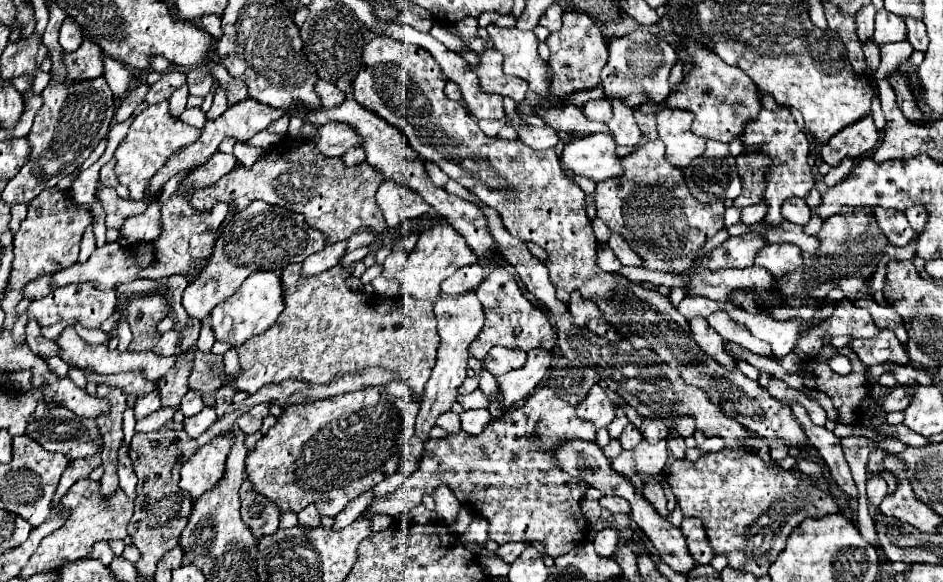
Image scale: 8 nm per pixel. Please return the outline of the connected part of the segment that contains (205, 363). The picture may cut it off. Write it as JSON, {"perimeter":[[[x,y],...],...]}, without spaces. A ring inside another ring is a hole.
{"perimeter":[[[194,351],[194,367],[190,375],[190,389],[202,393],[202,401],[208,407],[214,407],[214,393],[230,381],[230,375],[224,371],[224,359],[220,355]]]}

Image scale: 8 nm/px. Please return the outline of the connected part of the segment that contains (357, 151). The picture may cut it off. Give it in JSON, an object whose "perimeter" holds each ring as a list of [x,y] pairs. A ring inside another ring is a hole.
{"perimeter":[[[354,147],[354,149],[348,149],[344,155],[342,155],[342,163],[346,167],[354,167],[354,165],[360,165],[366,161],[366,151],[362,147]]]}

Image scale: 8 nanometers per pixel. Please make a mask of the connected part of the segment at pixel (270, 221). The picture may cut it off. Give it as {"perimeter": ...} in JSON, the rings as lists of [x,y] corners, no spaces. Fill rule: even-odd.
{"perimeter":[[[254,201],[248,209],[236,213],[228,225],[220,231],[214,253],[198,275],[198,281],[190,281],[184,291],[182,305],[190,317],[206,319],[214,305],[226,301],[242,281],[254,271],[276,271],[290,263],[302,263],[308,255],[324,249],[324,235],[306,225],[302,215],[286,211],[278,205],[268,205],[264,201]]]}

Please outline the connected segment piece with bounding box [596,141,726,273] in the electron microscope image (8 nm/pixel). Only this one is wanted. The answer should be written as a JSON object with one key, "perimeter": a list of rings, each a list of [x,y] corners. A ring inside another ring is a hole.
{"perimeter":[[[648,141],[634,155],[622,159],[624,177],[596,187],[598,217],[610,231],[624,235],[646,269],[684,273],[692,267],[702,245],[724,227],[724,203],[700,203],[686,187],[684,171],[670,165],[662,141]]]}

